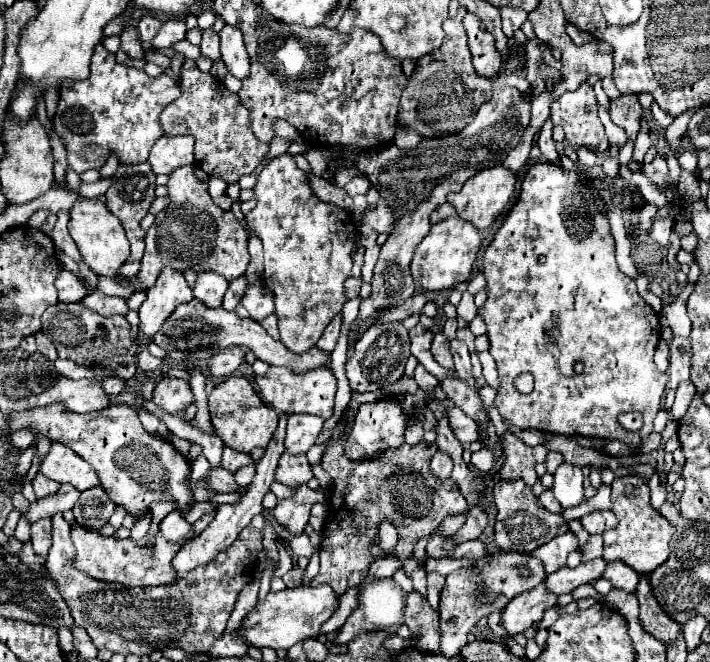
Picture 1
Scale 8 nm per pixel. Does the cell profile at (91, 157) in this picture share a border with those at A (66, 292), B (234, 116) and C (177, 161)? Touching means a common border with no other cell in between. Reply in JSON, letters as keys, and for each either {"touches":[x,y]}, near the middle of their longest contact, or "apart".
{"A":"apart","B":{"touches":[165,107]},"C":{"touches":[152,146]}}

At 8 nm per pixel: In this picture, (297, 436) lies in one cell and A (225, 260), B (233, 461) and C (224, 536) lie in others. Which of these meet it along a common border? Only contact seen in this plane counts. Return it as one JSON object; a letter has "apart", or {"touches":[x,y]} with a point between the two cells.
{"A":"apart","B":"apart","C":{"touches":[284,433]}}

